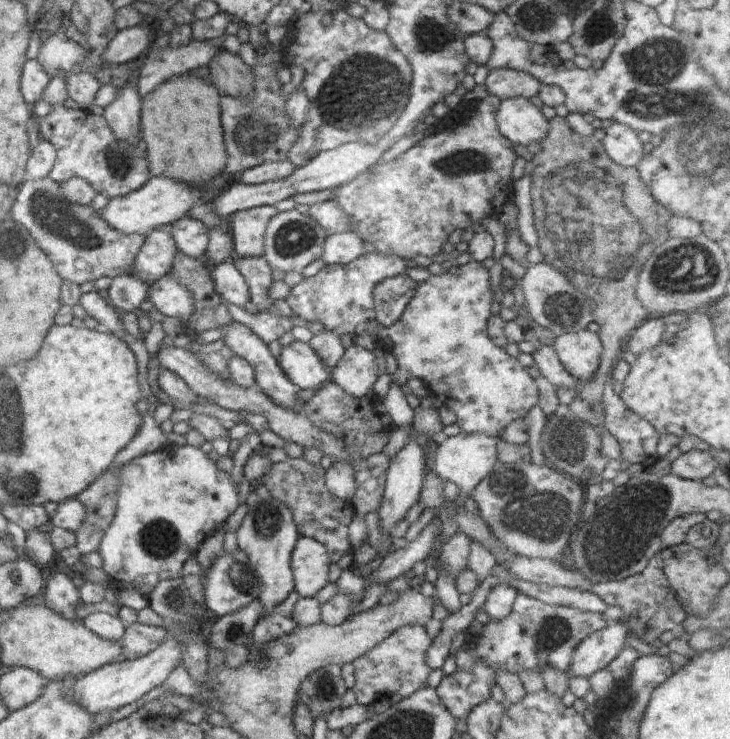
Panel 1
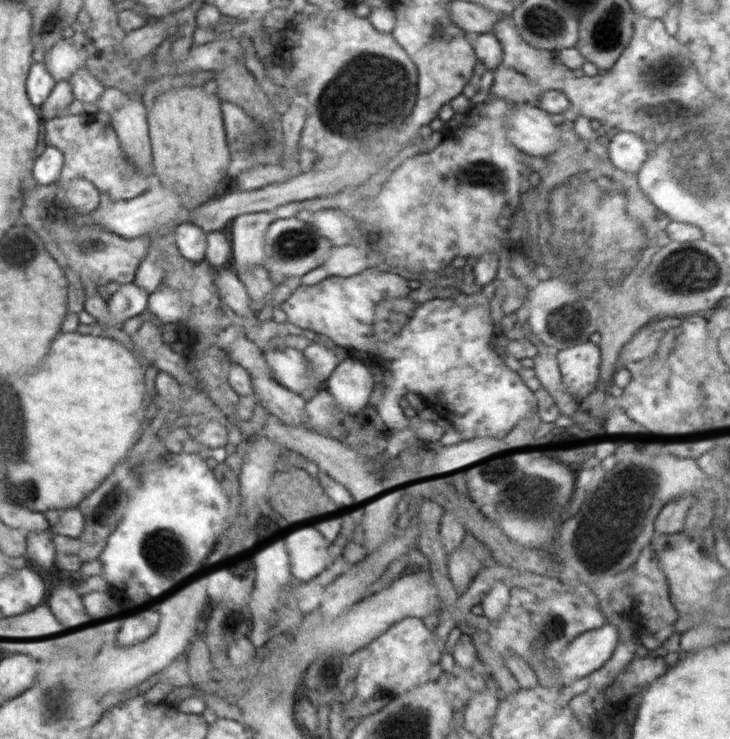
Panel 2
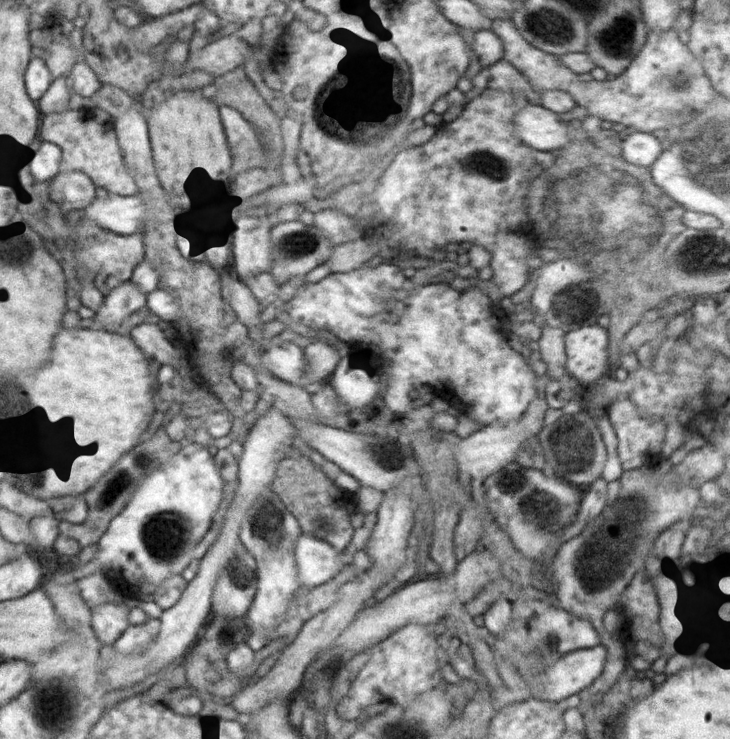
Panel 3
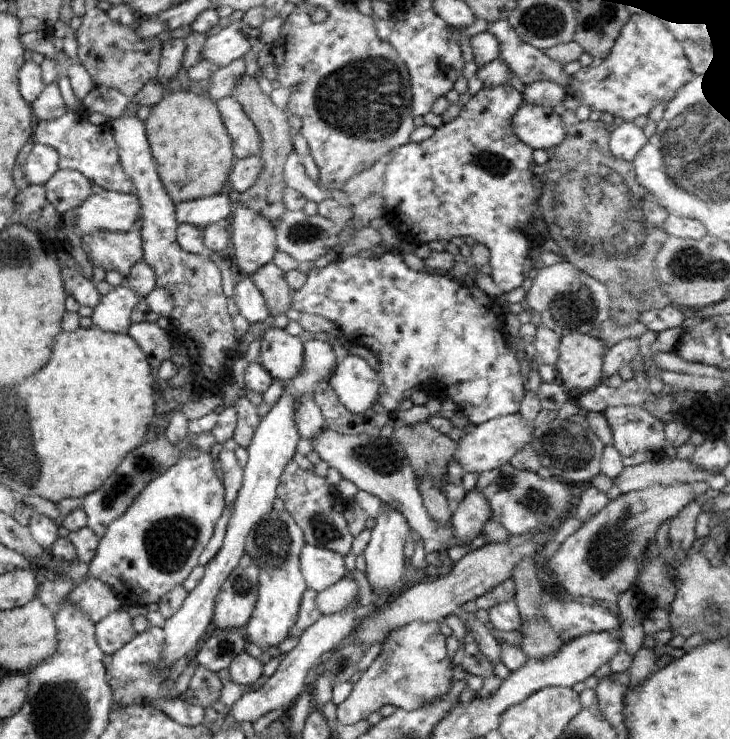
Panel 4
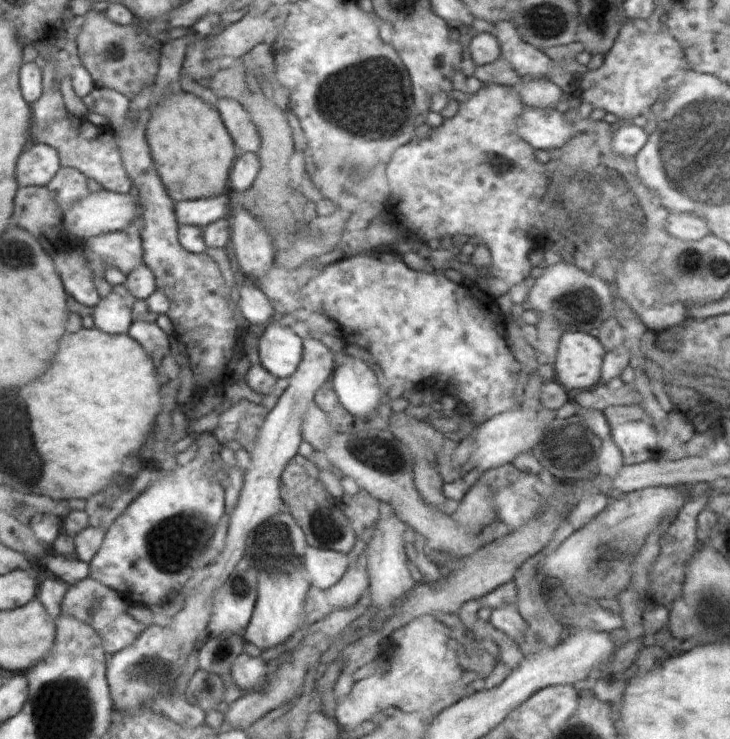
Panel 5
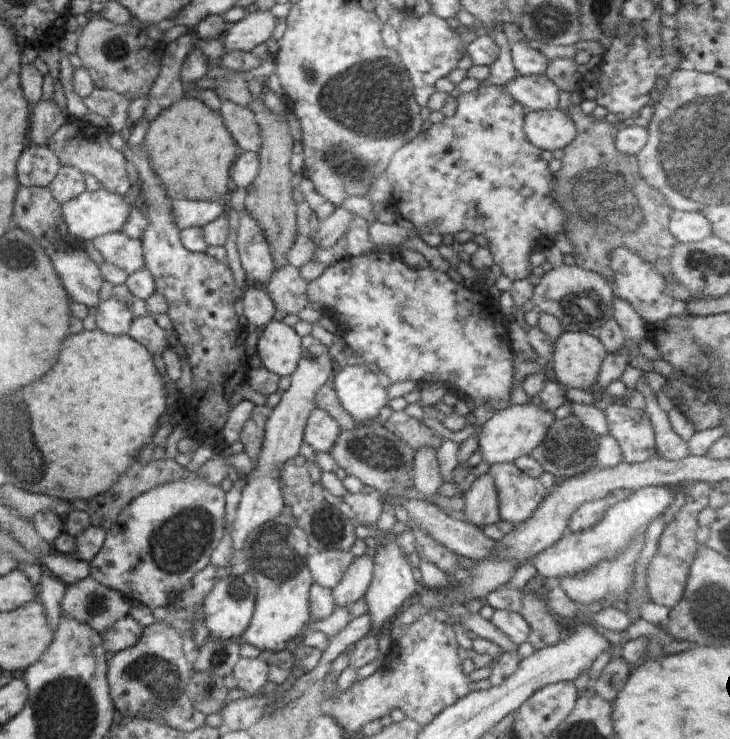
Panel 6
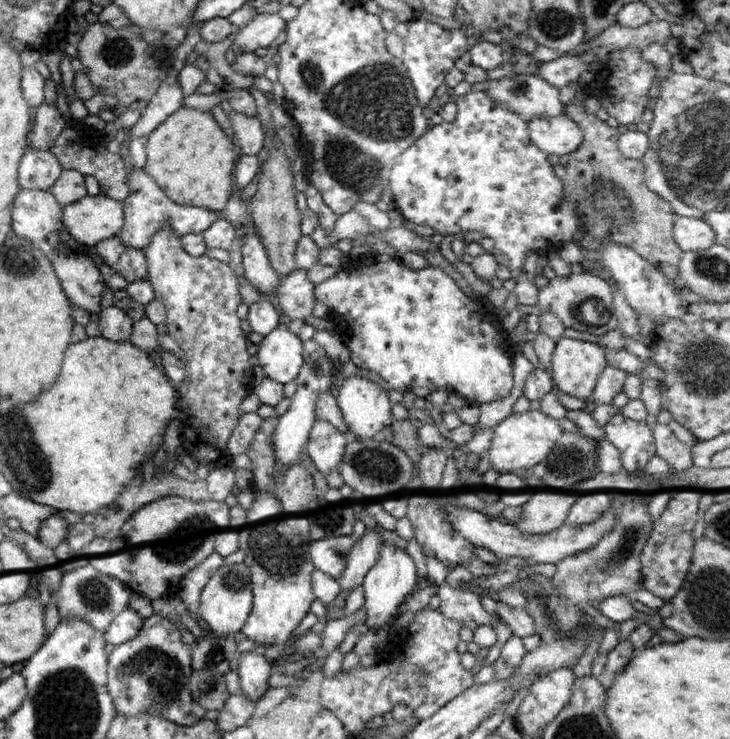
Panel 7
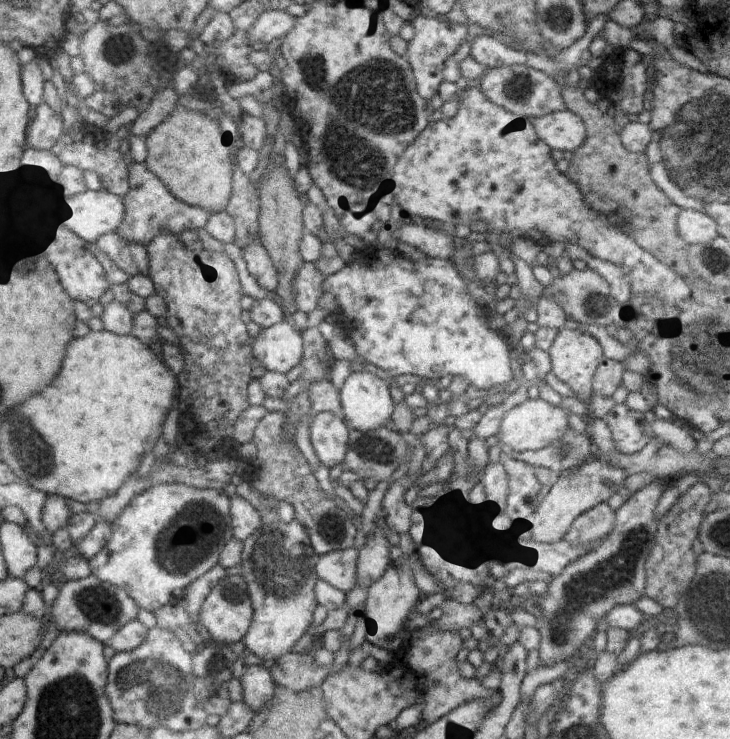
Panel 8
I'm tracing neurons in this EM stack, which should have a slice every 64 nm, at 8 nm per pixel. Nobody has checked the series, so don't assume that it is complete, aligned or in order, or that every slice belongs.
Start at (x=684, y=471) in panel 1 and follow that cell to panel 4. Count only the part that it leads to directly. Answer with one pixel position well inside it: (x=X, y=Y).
(x=714, y=454)

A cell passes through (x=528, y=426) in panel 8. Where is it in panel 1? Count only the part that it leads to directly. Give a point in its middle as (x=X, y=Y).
(x=466, y=460)

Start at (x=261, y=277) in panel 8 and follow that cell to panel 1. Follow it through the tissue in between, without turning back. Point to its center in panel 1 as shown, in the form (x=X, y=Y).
(x=249, y=227)

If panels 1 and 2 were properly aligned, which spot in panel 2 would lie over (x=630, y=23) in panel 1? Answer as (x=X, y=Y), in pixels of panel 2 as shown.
(x=635, y=33)

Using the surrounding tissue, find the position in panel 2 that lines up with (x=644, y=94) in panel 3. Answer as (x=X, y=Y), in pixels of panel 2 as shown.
(x=632, y=88)

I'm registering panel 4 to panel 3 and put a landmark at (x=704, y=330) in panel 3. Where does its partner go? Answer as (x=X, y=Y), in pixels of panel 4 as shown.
(x=695, y=343)

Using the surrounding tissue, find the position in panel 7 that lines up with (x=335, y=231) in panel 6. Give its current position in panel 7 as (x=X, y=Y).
(x=335, y=236)

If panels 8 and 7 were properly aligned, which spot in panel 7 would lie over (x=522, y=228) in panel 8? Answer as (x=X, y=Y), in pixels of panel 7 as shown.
(x=523, y=233)

